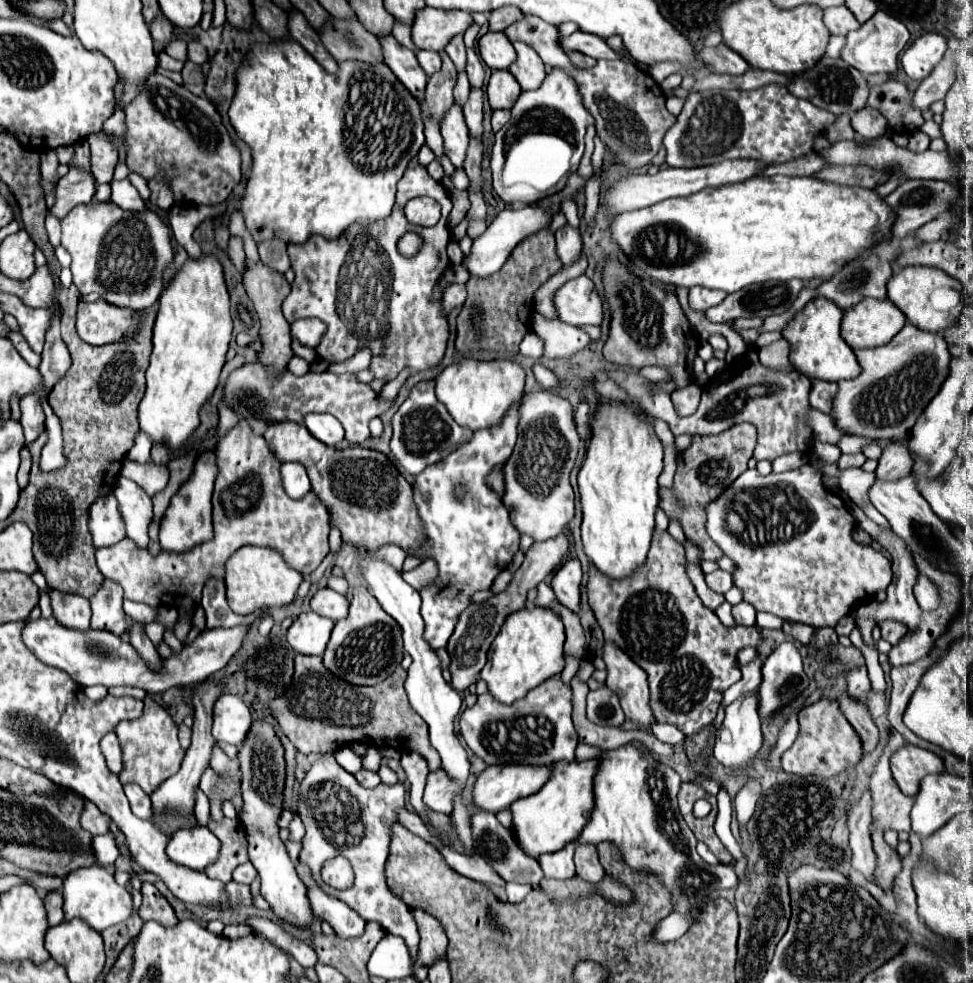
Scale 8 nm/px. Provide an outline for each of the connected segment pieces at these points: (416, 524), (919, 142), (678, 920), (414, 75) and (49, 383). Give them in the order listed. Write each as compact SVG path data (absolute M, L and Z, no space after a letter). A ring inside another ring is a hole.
M271 424L265 440L281 462L301 462L309 474L311 490L327 506L329 522L341 532L345 544L357 550L375 552L385 544L401 546L409 556L421 544L421 516L413 506L413 486L381 452L351 446L345 450L329 448L309 434L303 424Z
M915 132L911 138L909 138L909 150L913 150L913 152L923 152L923 150L927 150L929 148L929 142L931 142L931 138L927 136L927 134L923 134L923 132Z
M669 914L659 926L657 926L657 932L655 936L661 940L661 942L671 942L675 940L677 936L681 938L685 934L685 930L689 928L689 916L687 914Z
M389 34L389 38L379 38L379 42L381 42L381 48L383 48L385 64L395 72L395 76L405 84L405 88L415 98L421 100L425 96L427 74L419 66L415 52L401 46L391 34Z
M55 302L55 306L51 306L51 310L55 314L55 320L47 332L45 350L41 354L41 364L39 364L39 372L43 374L43 384L47 390L51 390L65 376L65 372L71 366L69 350L59 334L59 304Z

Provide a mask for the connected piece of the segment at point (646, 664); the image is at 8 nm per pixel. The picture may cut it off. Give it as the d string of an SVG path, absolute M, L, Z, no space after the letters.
M653 530L653 542L645 566L641 566L641 570L637 570L633 578L609 580L603 578L603 574L597 574L597 568L589 564L587 596L597 624L605 634L605 640L621 646L621 650L627 652L649 674L649 704L655 720L677 726L685 736L693 736L705 726L711 726L715 712L723 700L723 692L731 684L741 680L741 672L737 670L739 648L757 648L761 644L761 634L757 632L757 628L725 628L717 614L703 606L685 570L685 548L667 530Z

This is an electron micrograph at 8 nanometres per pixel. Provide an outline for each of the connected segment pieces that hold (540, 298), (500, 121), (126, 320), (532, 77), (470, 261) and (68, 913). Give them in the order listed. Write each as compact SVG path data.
M581 252L581 258L577 258L577 262L575 262L573 266L563 266L557 274L549 276L549 280L543 282L543 284L537 288L537 294L533 296L535 310L537 310L539 314L547 316L547 318L557 318L555 306L553 306L553 294L555 294L555 290L561 288L567 280L585 274L585 268L587 268L587 258L585 258L585 254Z
M495 110L495 112L493 112L493 118L491 118L493 132L499 132L499 130L507 124L509 118L511 118L511 112L509 112L509 110Z
M105 300L79 302L77 332L85 342L93 346L105 346L125 340L127 336L133 336L137 332L137 326L137 312L129 308L119 308Z
M515 42L513 44L517 50L517 62L511 64L509 72L515 76L515 80L519 82L521 90L535 90L541 86L543 78L545 78L545 64L539 58L539 54L525 42Z
M525 206L525 208L519 208L519 210L513 210L513 208L501 210L495 216L495 220L487 226L487 230L473 240L471 252L465 256L463 266L475 278L487 278L487 276L495 274L505 264L505 260L509 258L509 254L513 252L513 248L523 238L527 238L529 234L535 234L537 230L545 228L549 224L549 220L551 220L551 214L545 212L545 210L539 210L537 206Z
M89 866L89 868L79 868L73 874L69 874L63 882L63 910L65 910L65 920L81 918L85 920L91 928L97 932L103 932L109 926L125 922L133 914L133 900L125 888L121 888L113 872L103 868L103 866Z

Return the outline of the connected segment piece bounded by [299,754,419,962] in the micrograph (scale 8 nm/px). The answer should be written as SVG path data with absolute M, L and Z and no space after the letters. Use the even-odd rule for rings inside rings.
M327 754L321 758L313 768L307 772L305 780L301 782L303 798L299 802L299 816L307 828L307 834L303 838L303 850L299 860L305 862L313 878L317 880L317 886L325 890L325 894L335 896L343 900L347 906L351 906L357 914L361 914L365 920L375 920L383 926L385 932L399 936L409 946L409 952L413 954L413 962L417 960L417 946L419 946L419 934L417 924L413 920L413 910L405 906L403 900L399 900L387 886L385 880L385 860L389 856L389 842L391 842L391 830L393 824L399 822L397 810L405 808L405 788L403 784L387 786L379 784L373 790L361 788L359 783L349 772L341 770L341 766L335 762L333 754ZM346 789L359 804L359 808L347 806L339 798L339 790ZM345 856L353 864L355 870L355 884L349 890L337 890L327 886L321 880L321 866L325 860Z

